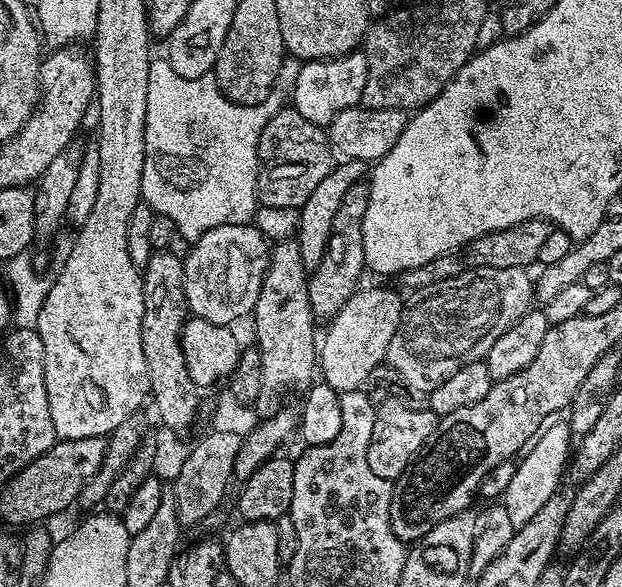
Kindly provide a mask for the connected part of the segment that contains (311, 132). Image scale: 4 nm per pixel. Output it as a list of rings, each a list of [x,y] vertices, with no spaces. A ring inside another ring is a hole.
[[[282,108],[274,114],[257,138],[257,156],[263,169],[257,175],[257,200],[271,208],[300,207],[311,196],[315,184],[327,176],[331,168],[330,141],[320,126],[303,120],[292,108]]]

